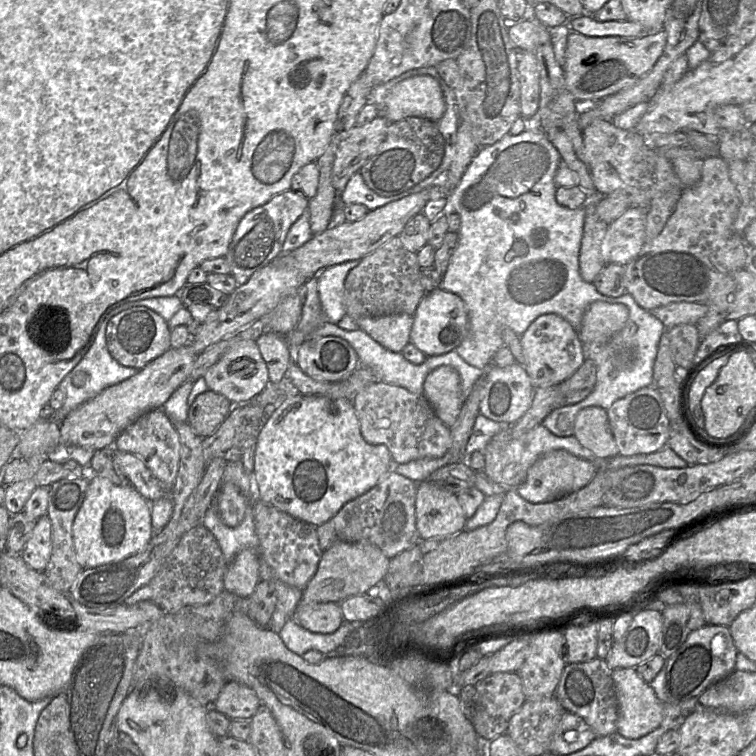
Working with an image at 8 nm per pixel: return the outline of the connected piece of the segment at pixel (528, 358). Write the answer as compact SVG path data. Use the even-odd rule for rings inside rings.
M557 314L540 315L519 338L524 368L535 389L558 386L573 375L585 360L584 345L578 331Z

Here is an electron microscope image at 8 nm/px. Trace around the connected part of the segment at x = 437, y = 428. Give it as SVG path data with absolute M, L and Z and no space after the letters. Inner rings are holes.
M377 381L362 389L353 399L360 432L370 444L385 445L394 464L407 463L422 458L440 458L452 446L451 429L436 415L423 394Z

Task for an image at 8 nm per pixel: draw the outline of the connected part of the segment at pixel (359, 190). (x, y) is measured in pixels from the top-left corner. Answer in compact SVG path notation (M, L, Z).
M358 171L351 176L344 190L339 193L339 202L341 205L363 204L369 211L372 211L405 196L407 196L407 191L389 197L376 194L366 185Z

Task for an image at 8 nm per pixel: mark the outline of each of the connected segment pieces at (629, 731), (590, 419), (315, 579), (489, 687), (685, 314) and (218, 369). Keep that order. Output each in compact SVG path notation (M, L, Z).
M635 668L612 670L618 701L617 732L638 739L655 730L663 720L664 703Z
M601 407L581 409L575 417L573 435L583 447L599 458L611 459L619 455L607 411Z
M338 541L322 552L317 571L303 589L300 603L340 603L344 599L377 589L390 559L374 544L365 541Z
M517 672L491 673L473 686L473 697L468 697L468 717L482 742L490 742L505 734L511 717L526 701L522 682Z
M679 302L649 310L667 329L680 324L695 324L706 314L705 303Z
M252 339L232 342L220 359L205 372L203 378L209 390L224 395L233 405L248 403L263 391L269 381L266 364Z

